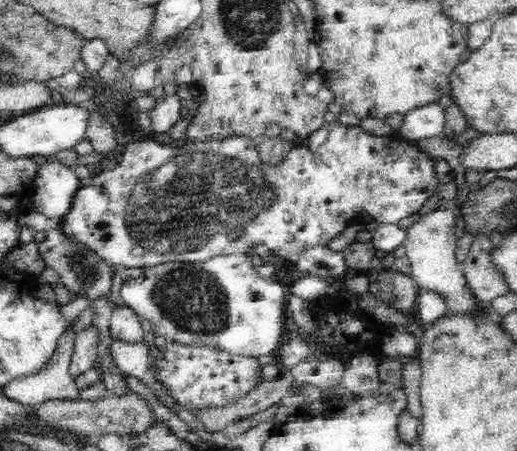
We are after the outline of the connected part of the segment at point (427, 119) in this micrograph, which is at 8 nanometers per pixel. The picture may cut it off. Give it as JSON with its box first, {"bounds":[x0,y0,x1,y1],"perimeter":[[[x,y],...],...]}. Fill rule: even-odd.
{"bounds":[398,102,446,143],"perimeter":[[[438,102],[411,110],[398,130],[400,137],[415,143],[426,137],[442,136],[446,123],[445,109]]]}

